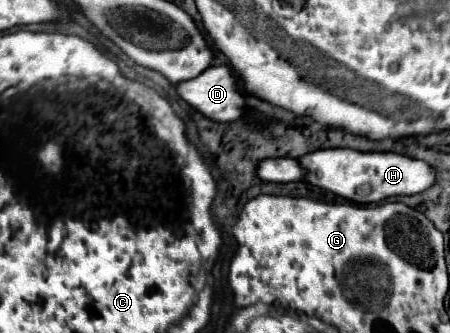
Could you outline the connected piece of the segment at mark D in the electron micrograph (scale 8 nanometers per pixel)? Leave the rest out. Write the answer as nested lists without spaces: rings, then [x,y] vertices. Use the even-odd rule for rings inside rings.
[[[212,66],[208,72],[202,72],[196,80],[176,84],[176,90],[180,98],[184,98],[192,108],[202,112],[204,116],[216,120],[216,122],[236,122],[242,120],[246,110],[246,94],[240,90],[236,76],[228,66]]]

